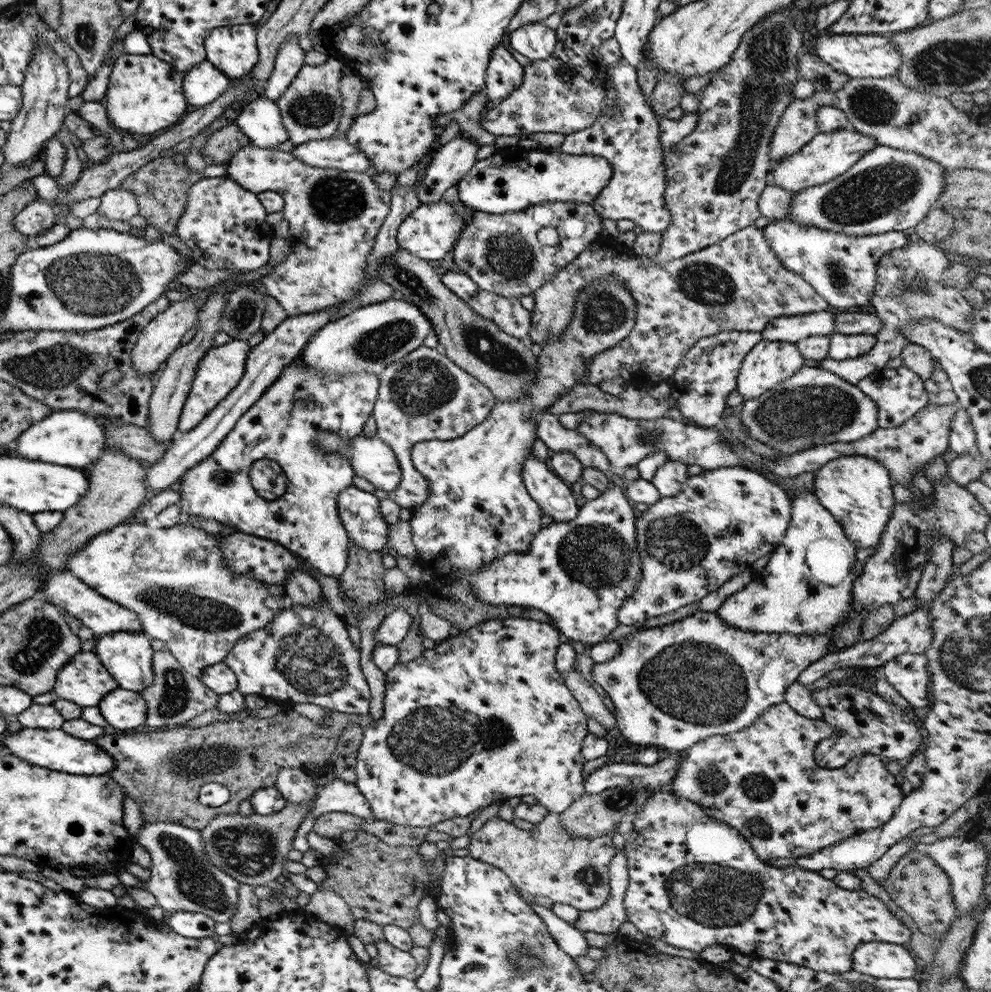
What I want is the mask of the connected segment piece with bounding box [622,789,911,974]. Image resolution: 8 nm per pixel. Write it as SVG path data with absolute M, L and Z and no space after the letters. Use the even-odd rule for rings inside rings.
M667 789L657 790L651 793L645 804L631 816L632 829L624 834L625 862L627 864L628 885L626 886L622 905L625 911L626 920L635 925L645 936L661 940L669 946L683 948L685 951L691 950L699 953L703 948L711 944L722 944L727 946L734 953L748 954L752 959L771 958L779 962L790 962L797 966L805 966L815 972L825 972L827 974L841 974L851 969L851 955L853 949L864 942L888 942L895 945L907 944L911 932L909 928L901 923L895 915L887 909L887 906L871 894L865 893L861 889L845 890L839 888L831 879L825 879L818 872L802 870L793 866L785 868L775 868L766 862L761 862L753 852L751 845L735 829L728 824L717 822L708 817L704 810L694 802L686 798L678 797L675 793Z

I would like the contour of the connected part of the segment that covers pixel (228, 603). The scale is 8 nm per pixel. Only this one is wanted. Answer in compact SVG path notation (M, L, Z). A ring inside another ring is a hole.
M123 522L105 532L94 534L80 549L74 550L66 560L66 569L75 578L81 580L83 584L95 590L101 597L107 598L110 602L115 602L115 605L135 613L137 619L139 619L139 623L141 623L141 630L144 635L149 639L160 640L165 643L164 649L175 658L175 661L181 665L181 668L198 678L199 673L205 667L223 661L227 652L231 650L235 642L239 641L243 635L248 636L254 630L264 629L265 625L280 612L279 609L283 606L283 598L286 596L284 594L285 591L281 590L281 586L263 586L261 582L255 582L255 579L243 578L243 576L231 574L231 571L227 567L224 567L222 563L224 562L224 558L220 553L220 542L224 537L225 535L222 532L207 533L202 529L191 526L189 522L184 524L177 523L166 528L161 526L150 528L141 523Z

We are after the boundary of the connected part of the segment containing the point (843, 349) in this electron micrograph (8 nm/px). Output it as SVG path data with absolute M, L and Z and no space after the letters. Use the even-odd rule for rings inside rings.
M833 332L828 342L828 357L838 361L856 359L869 352L875 341L872 334L837 334Z

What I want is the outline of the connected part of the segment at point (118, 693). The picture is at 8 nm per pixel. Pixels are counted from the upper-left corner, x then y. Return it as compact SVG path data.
M117 687L98 702L96 706L107 725L123 732L145 724L147 705L138 692Z

